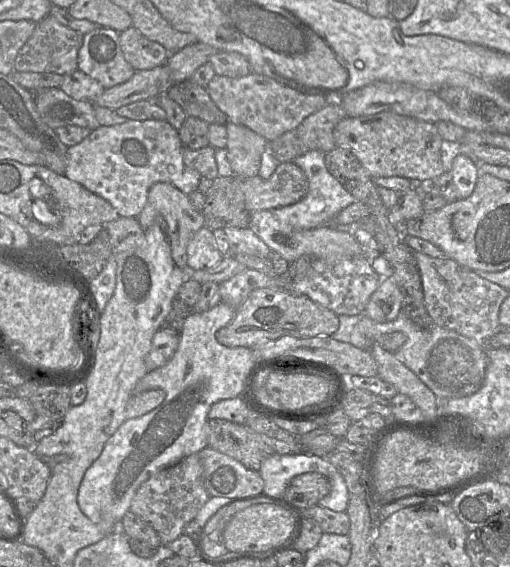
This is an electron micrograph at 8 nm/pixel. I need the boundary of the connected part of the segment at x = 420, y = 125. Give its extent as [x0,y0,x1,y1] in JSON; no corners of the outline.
[333,112,444,185]

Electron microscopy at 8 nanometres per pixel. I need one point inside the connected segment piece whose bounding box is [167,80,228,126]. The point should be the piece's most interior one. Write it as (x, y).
(193, 99)

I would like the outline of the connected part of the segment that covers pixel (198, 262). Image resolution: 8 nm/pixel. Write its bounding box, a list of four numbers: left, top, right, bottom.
[187,226,224,270]

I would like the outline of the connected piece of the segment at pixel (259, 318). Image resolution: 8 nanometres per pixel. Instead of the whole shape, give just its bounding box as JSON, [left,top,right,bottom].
[216,288,339,348]

